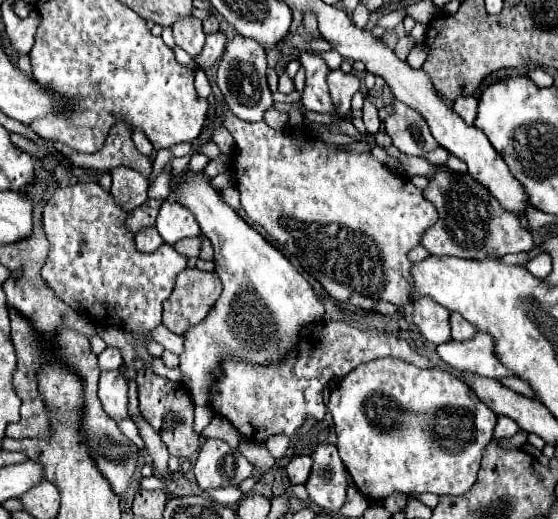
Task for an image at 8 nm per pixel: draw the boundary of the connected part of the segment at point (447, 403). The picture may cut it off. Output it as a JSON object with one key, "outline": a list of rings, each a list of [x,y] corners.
{"outline":[[[381,358],[381,360],[371,360],[365,362],[361,366],[357,366],[355,370],[351,370],[339,384],[337,390],[331,392],[329,404],[327,404],[331,416],[333,416],[333,424],[335,424],[335,432],[337,432],[337,448],[339,448],[339,456],[345,462],[347,472],[351,474],[355,488],[363,494],[369,496],[373,502],[377,500],[385,500],[387,496],[391,496],[393,492],[401,492],[401,494],[437,494],[437,496],[461,496],[465,492],[469,492],[469,488],[475,484],[477,480],[477,472],[479,472],[479,462],[483,456],[485,446],[493,440],[493,428],[497,424],[497,416],[477,398],[477,394],[457,376],[445,372],[445,370],[437,370],[437,368],[417,368],[409,362],[397,360],[397,358]]]}

